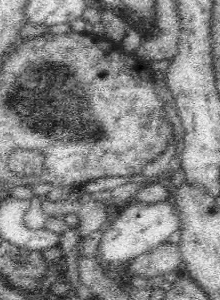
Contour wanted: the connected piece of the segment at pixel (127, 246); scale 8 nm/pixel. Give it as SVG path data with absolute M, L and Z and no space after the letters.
M169 200L155 204L132 201L119 210L116 220L102 232L95 256L106 268L111 263L122 267L127 261L165 244L175 230L180 230L180 220Z

